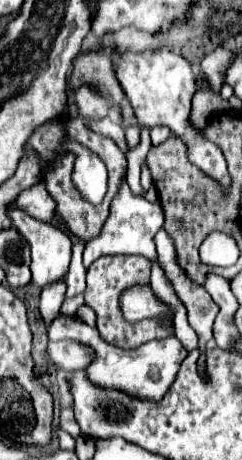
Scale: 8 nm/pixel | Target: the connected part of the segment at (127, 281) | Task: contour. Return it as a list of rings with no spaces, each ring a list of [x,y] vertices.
[[[139,255],[99,257],[99,261],[93,261],[91,267],[87,269],[85,305],[95,311],[99,335],[109,345],[115,345],[121,349],[133,349],[143,345],[145,341],[165,339],[173,335],[173,325],[163,325],[163,321],[139,321],[135,325],[123,321],[123,313],[119,309],[119,293],[123,293],[123,289],[129,289],[129,285],[149,285],[149,273],[151,273],[151,263]]]

